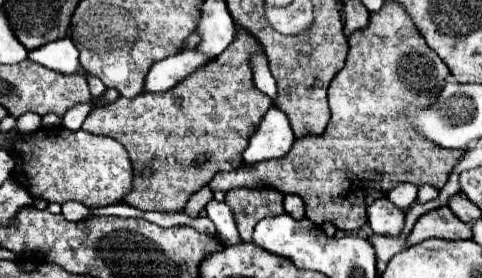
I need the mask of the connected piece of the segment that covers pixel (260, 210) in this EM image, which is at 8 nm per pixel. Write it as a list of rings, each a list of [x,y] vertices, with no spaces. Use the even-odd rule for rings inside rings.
[[[239,188],[225,194],[225,202],[231,206],[241,240],[249,242],[255,224],[265,216],[275,216],[283,212],[283,194],[273,188]]]

